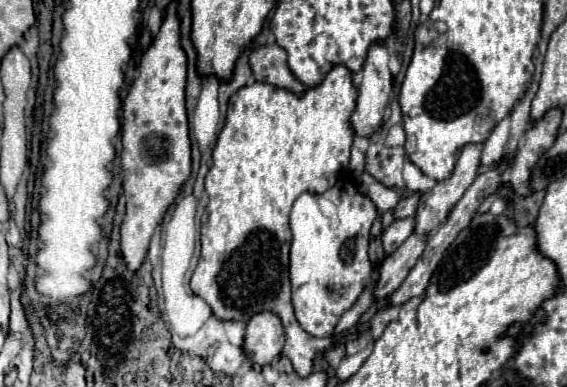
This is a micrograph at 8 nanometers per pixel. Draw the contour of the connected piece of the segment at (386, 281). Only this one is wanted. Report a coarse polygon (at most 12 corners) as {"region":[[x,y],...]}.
{"region":[[413,232],[381,264],[375,300],[389,298],[429,236]]}

